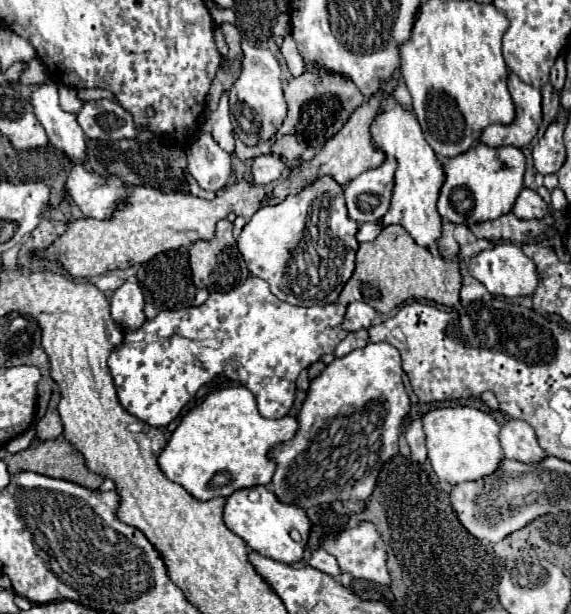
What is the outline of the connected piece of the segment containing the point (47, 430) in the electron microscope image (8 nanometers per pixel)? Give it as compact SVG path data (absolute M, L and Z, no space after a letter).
M55 392L49 400L49 406L47 406L47 412L45 416L35 424L35 440L37 442L43 442L43 440L55 440L63 434L63 424L61 424L61 418L59 418L59 412L57 412L57 404L59 404L61 396Z

